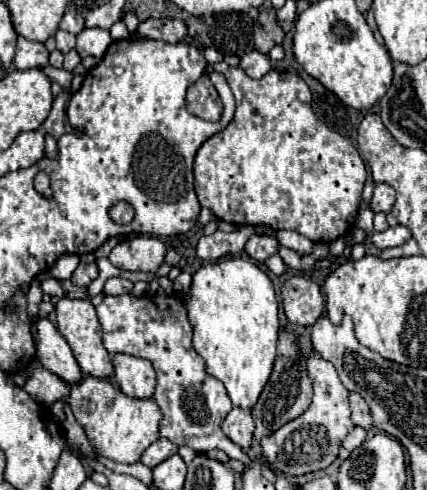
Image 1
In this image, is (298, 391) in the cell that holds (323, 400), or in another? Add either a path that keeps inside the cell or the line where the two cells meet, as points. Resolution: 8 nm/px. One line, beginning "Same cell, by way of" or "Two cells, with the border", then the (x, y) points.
Two cells, with the border (257, 442), (265, 436), (275, 433), (288, 421), (297, 419), (310, 406), (314, 396), (314, 382), (311, 380), (311, 375), (307, 368), (307, 354)

